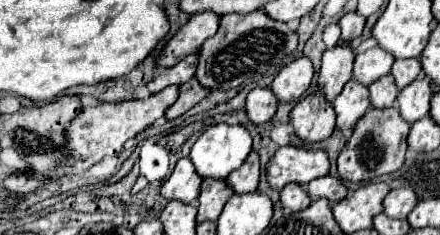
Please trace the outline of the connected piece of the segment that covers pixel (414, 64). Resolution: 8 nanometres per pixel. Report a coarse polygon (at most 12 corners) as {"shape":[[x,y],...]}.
{"shape":[[419,59],[395,61],[391,75],[399,89],[421,73]]}

